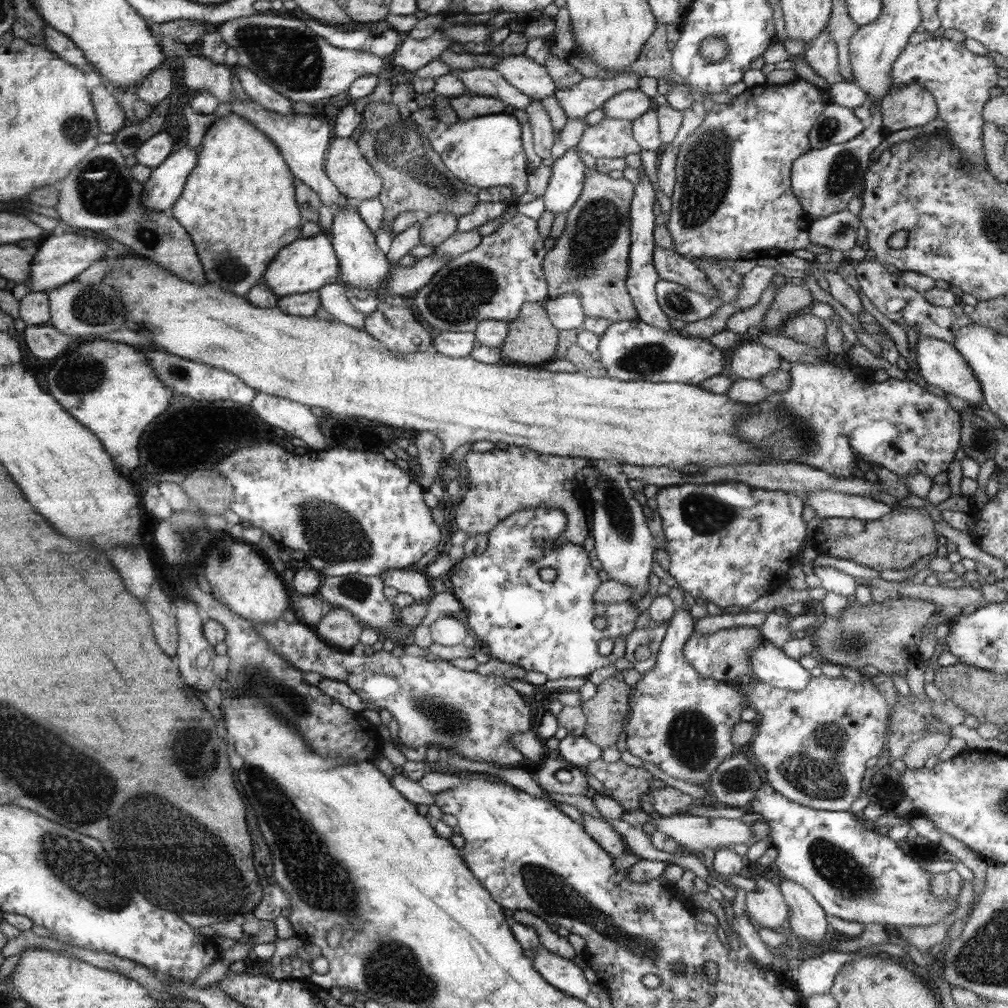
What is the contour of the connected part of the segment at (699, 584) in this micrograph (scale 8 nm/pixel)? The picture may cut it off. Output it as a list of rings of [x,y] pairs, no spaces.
[[[740,482],[689,483],[660,488],[655,497],[670,557],[668,572],[682,591],[698,602],[714,603],[720,609],[751,606],[778,587],[786,572],[794,566],[794,556],[807,538],[806,524],[802,520],[803,498],[792,492],[763,490]]]

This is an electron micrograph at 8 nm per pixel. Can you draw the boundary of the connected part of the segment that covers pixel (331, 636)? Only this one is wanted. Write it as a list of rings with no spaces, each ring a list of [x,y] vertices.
[[[334,607],[324,618],[320,618],[314,629],[323,641],[334,648],[353,651],[354,646],[360,644],[365,627],[364,622],[348,610]]]

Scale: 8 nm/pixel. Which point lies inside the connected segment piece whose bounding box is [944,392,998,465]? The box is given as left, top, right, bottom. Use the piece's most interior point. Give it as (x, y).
(977, 439)

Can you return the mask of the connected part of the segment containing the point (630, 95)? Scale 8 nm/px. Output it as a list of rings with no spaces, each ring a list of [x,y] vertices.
[[[640,89],[624,90],[604,102],[602,108],[607,118],[633,122],[651,110],[652,100]]]

